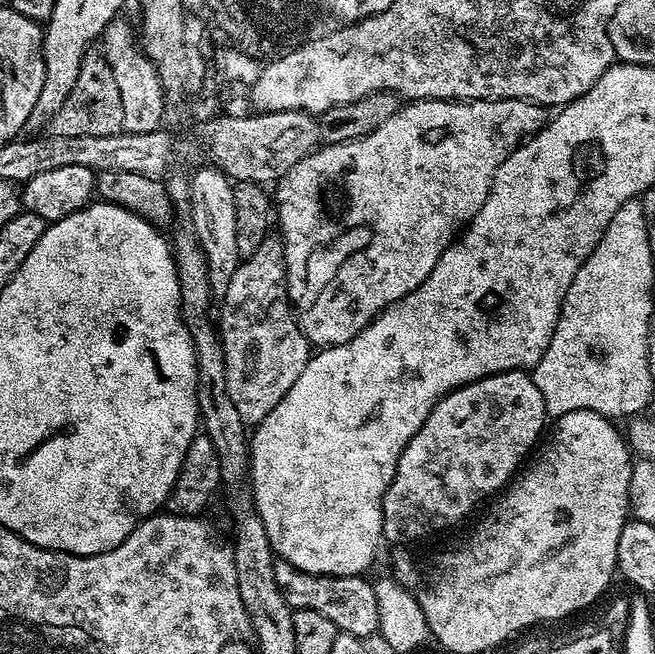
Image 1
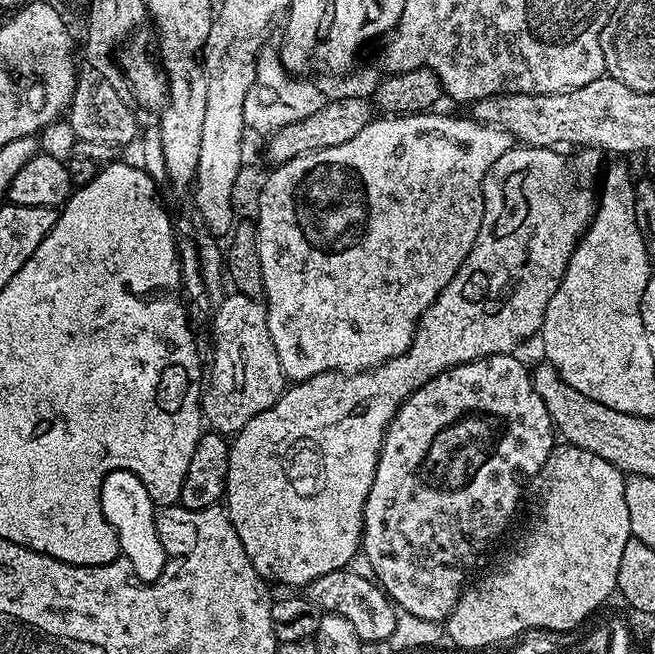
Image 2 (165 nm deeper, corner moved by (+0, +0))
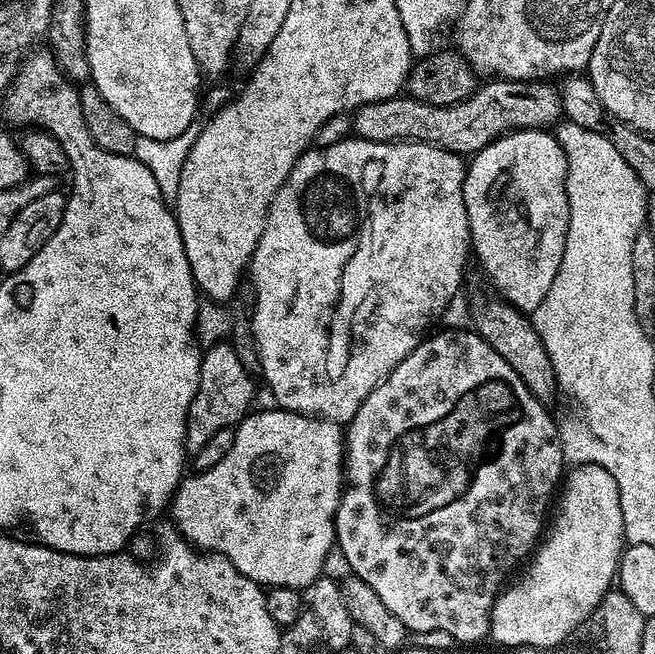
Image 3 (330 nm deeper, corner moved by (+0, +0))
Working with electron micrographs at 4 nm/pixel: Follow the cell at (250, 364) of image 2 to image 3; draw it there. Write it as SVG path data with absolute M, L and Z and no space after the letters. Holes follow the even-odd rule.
M219 342L209 347L200 357L200 381L198 390L190 402L184 447L194 454L218 434L223 428L235 429L236 425L248 415L253 407L252 395L256 388L252 385L252 376L240 356L228 342Z

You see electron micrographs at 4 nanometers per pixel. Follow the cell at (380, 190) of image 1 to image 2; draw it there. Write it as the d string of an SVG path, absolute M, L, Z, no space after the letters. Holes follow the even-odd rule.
M433 110L374 118L362 130L358 130L354 138L342 142L342 146L307 152L279 165L269 174L260 192L260 209L254 215L256 249L258 258L262 258L262 303L268 309L270 338L274 342L274 350L278 350L278 362L282 362L282 370L289 381L308 380L323 372L349 373L377 368L401 356L412 345L420 315L432 305L434 298L438 298L450 278L454 278L466 254L470 254L474 246L474 238L484 216L484 179L490 166L494 166L494 162L498 162L498 158L502 158L502 154L514 146L513 138L506 130L464 116L443 116L440 110Z

